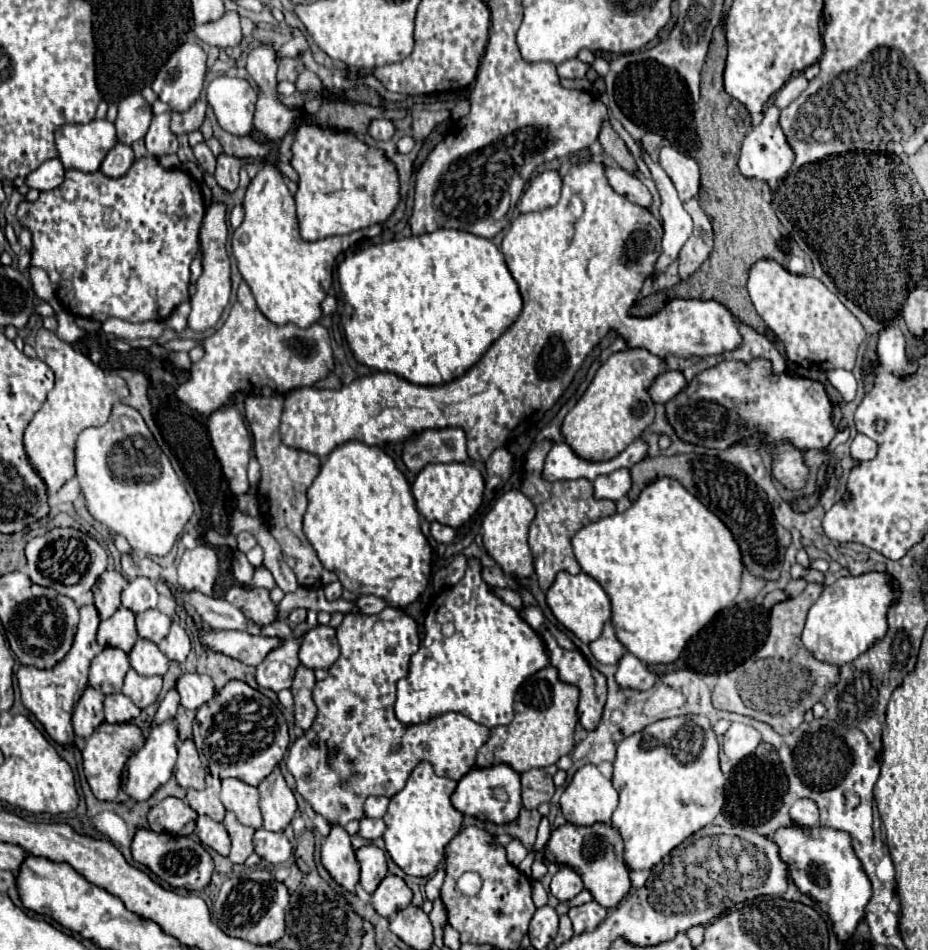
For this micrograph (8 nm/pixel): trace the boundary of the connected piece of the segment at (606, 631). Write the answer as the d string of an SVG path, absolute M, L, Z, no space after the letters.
M609 621L605 623L601 637L599 637L597 641L593 641L593 643L589 645L589 649L591 649L593 657L595 657L599 663L613 663L613 665L619 661L619 657L621 657L623 651L625 651L625 647L617 641L615 631L613 631L613 625L611 625Z

